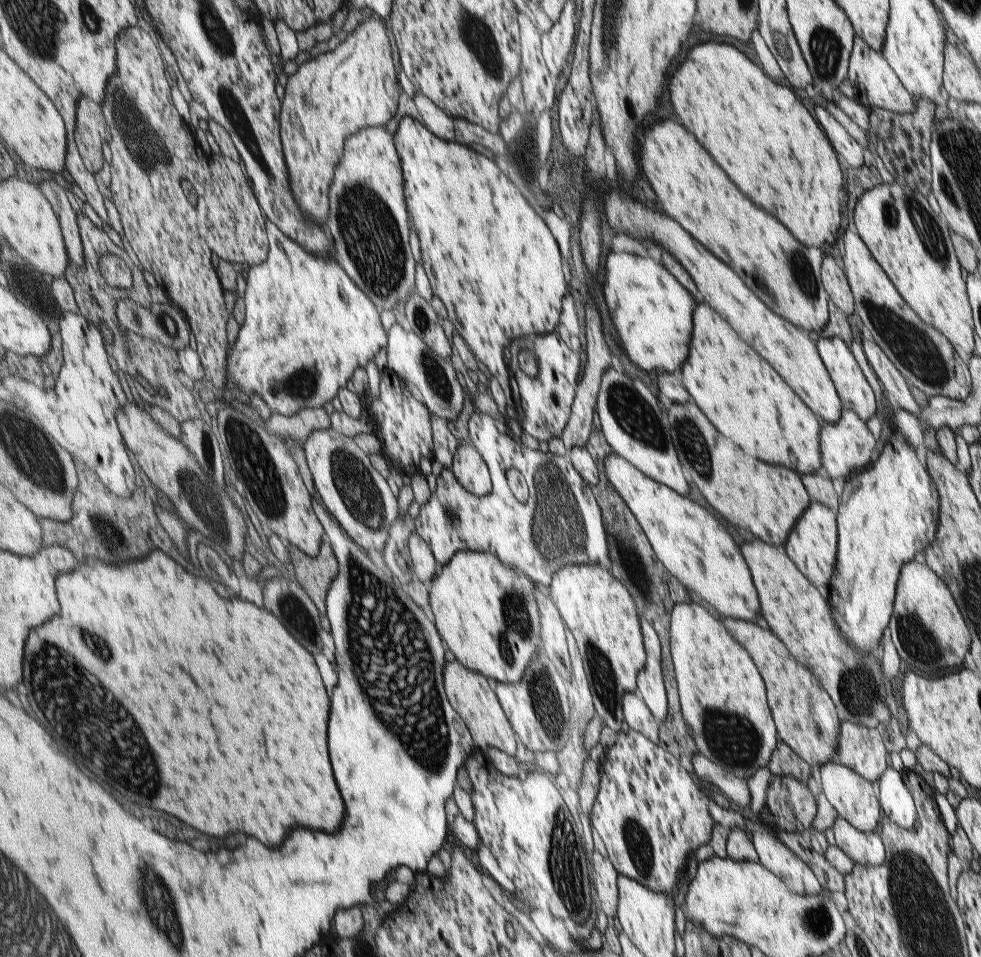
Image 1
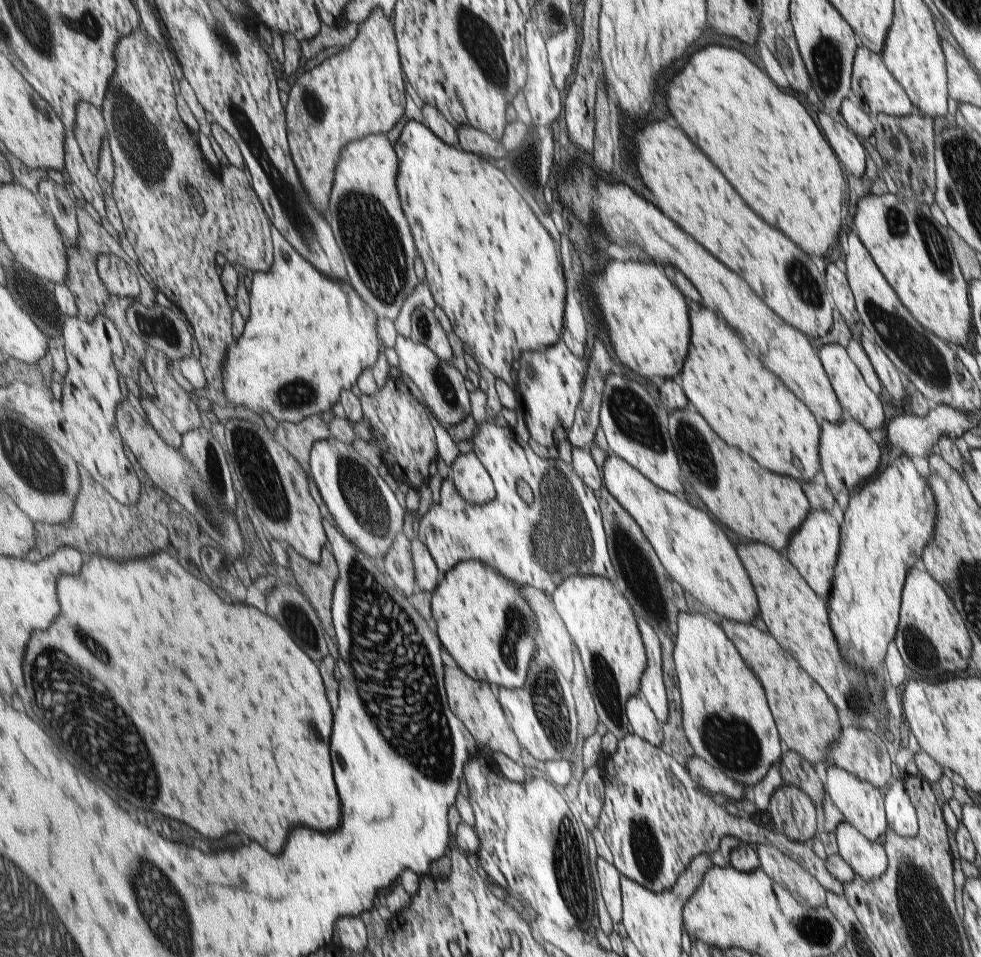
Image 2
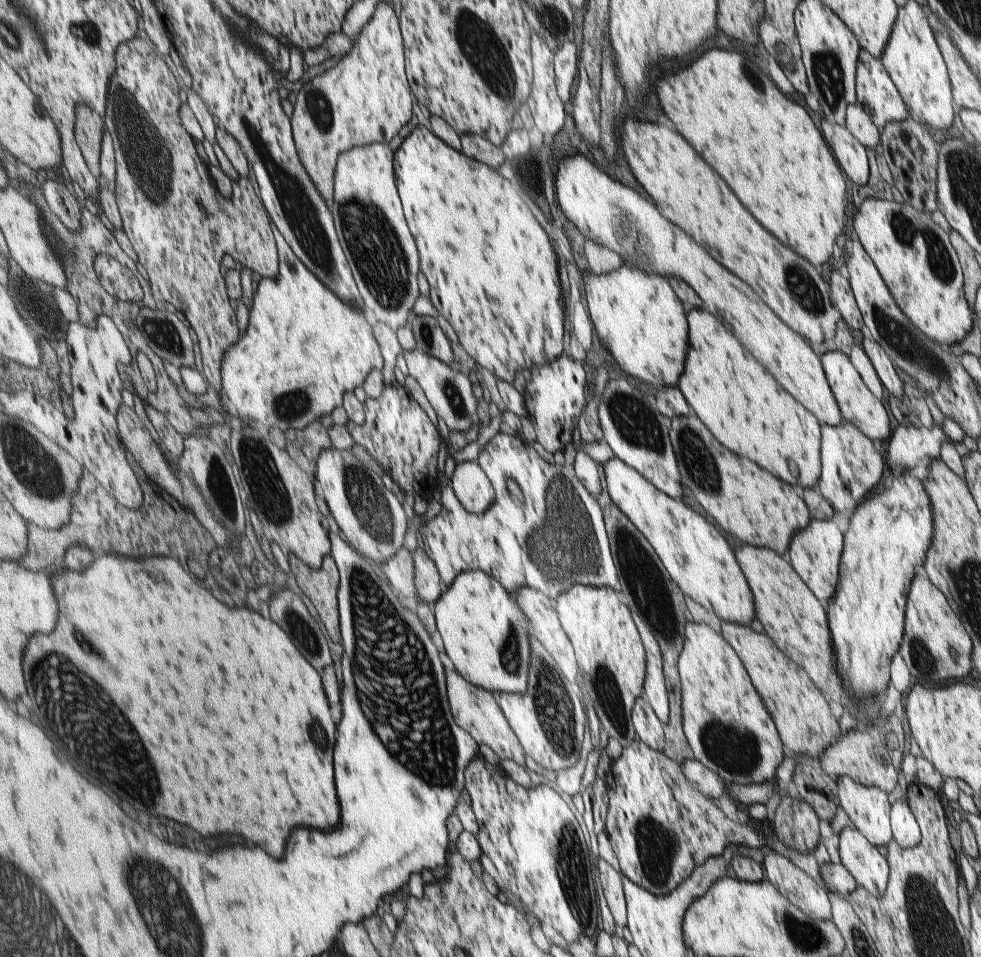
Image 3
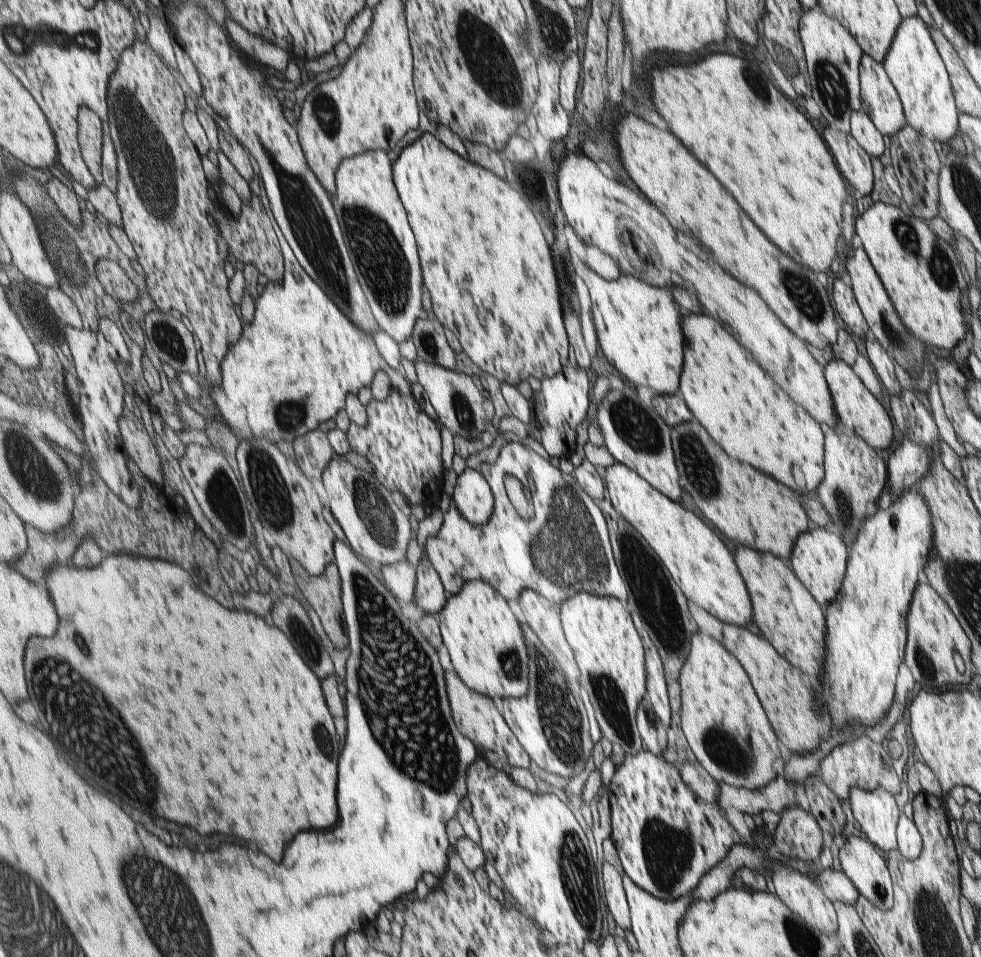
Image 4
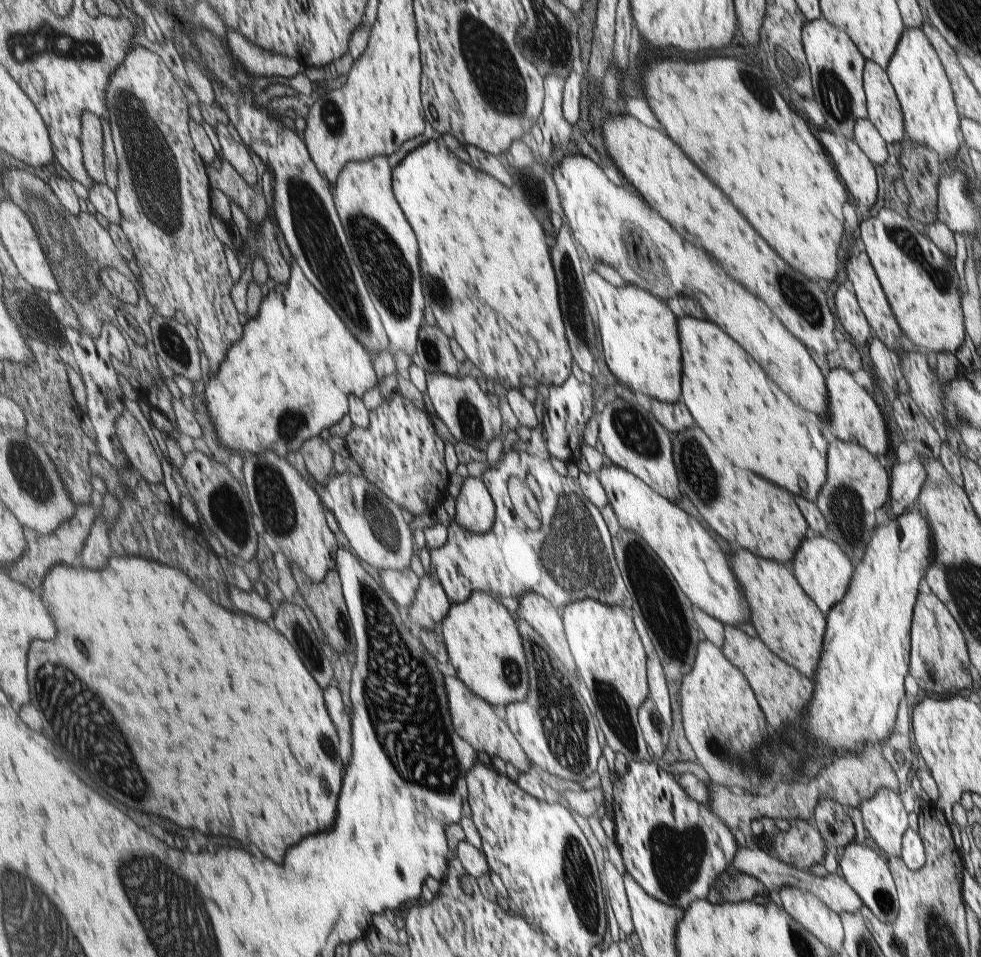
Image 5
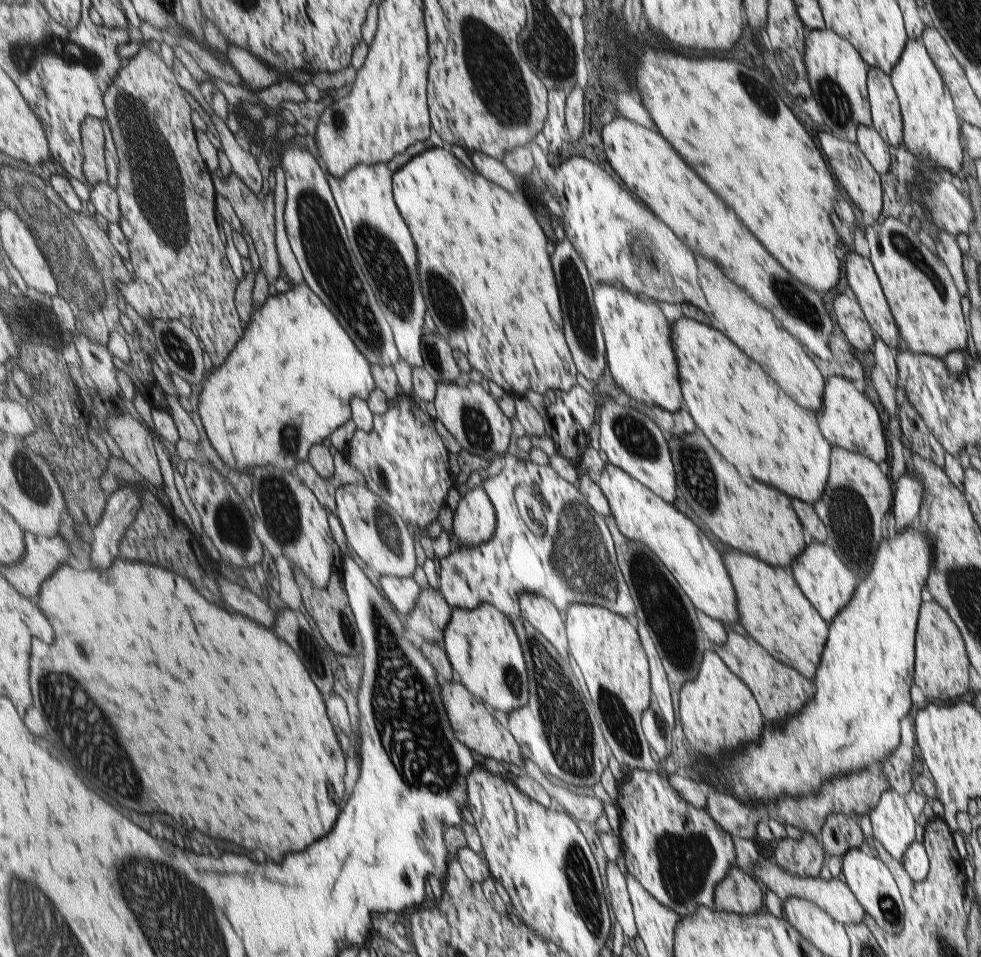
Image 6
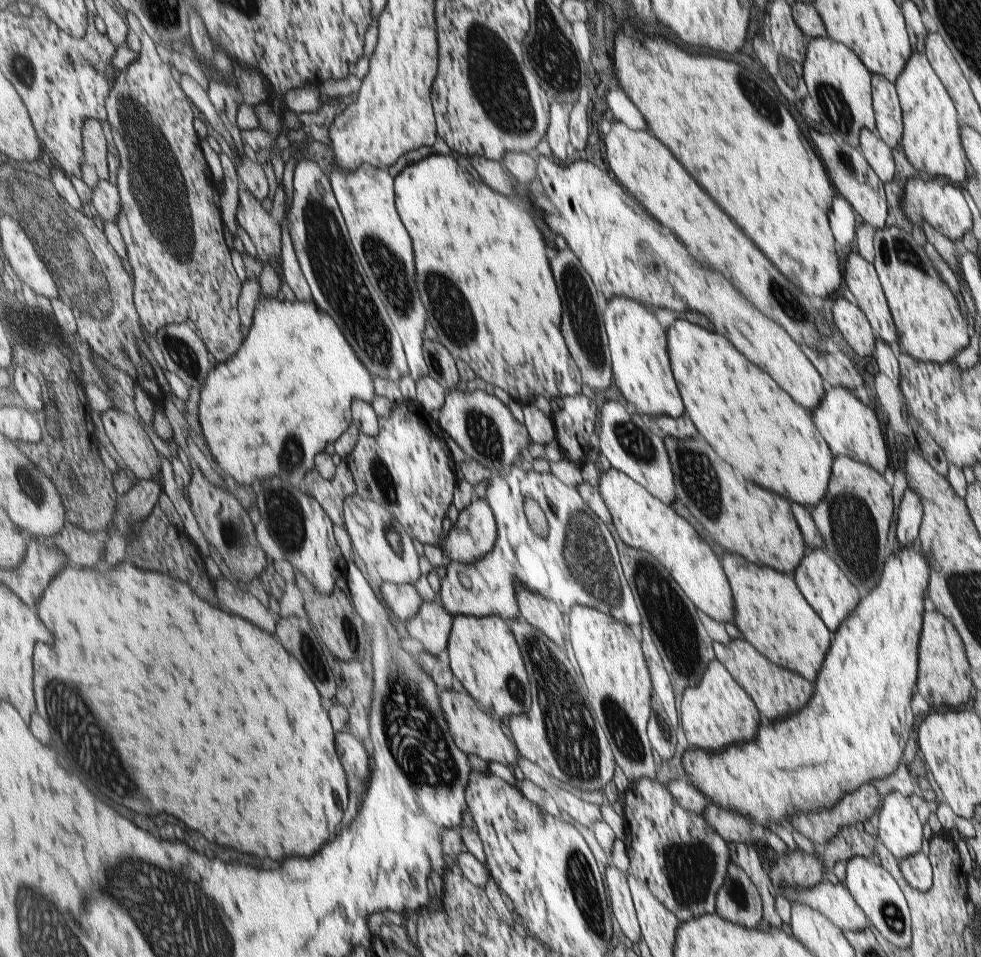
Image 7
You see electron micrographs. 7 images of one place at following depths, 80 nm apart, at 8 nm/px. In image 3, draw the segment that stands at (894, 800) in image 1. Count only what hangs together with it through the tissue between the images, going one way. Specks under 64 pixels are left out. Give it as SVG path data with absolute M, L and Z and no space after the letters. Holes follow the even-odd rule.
M904 796L890 806L890 827L893 840L902 848L917 846L920 830L912 812L911 804L903 804Z

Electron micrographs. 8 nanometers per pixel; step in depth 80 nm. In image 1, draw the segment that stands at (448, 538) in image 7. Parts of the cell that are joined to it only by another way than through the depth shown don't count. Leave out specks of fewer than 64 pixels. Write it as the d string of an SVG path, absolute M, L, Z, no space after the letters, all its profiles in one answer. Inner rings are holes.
M471 442L460 445L454 456L452 471L464 488L476 497L491 494L494 489L490 467Z

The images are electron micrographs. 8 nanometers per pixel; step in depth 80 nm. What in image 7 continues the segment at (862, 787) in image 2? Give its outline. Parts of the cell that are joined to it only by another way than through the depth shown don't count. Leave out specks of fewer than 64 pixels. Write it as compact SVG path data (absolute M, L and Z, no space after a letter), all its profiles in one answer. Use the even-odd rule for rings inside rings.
M899 791L887 793L879 810L876 840L897 859L921 852L921 827L915 809Z

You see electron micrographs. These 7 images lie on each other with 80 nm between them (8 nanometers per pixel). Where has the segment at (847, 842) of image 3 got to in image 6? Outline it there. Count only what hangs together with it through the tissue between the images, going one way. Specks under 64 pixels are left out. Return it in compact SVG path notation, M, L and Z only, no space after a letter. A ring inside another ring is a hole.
M849 849L842 856L840 872L845 878L847 888L853 893L865 914L871 917L881 930L891 936L897 936L903 926L904 904L897 885L885 866L885 859L873 853L871 849Z

